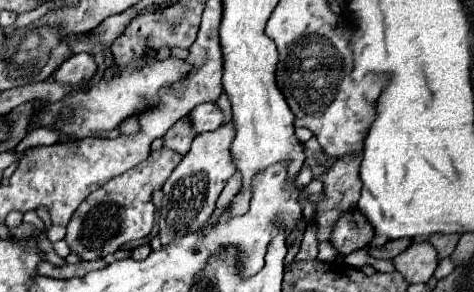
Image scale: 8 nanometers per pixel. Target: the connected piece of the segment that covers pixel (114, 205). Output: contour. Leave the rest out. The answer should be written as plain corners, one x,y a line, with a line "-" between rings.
160,149
152,151
146,161
136,165
134,169
126,171
124,175
118,175
104,183
100,189
90,193
82,205
74,211
68,231
66,231
66,243
70,245
72,253
80,255
84,261
96,261
100,257
106,257
120,249
120,245
136,239
144,239
154,225
154,213
156,207
152,203
152,191
160,189
166,181
166,177
174,171
174,167
180,163
182,155

